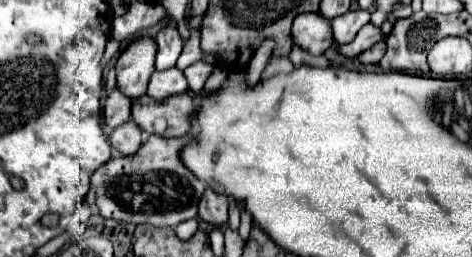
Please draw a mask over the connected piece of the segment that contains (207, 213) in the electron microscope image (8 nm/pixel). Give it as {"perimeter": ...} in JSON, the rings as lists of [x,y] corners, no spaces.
{"perimeter":[[[207,187],[199,203],[199,219],[213,227],[223,227],[227,223],[227,199]]]}

